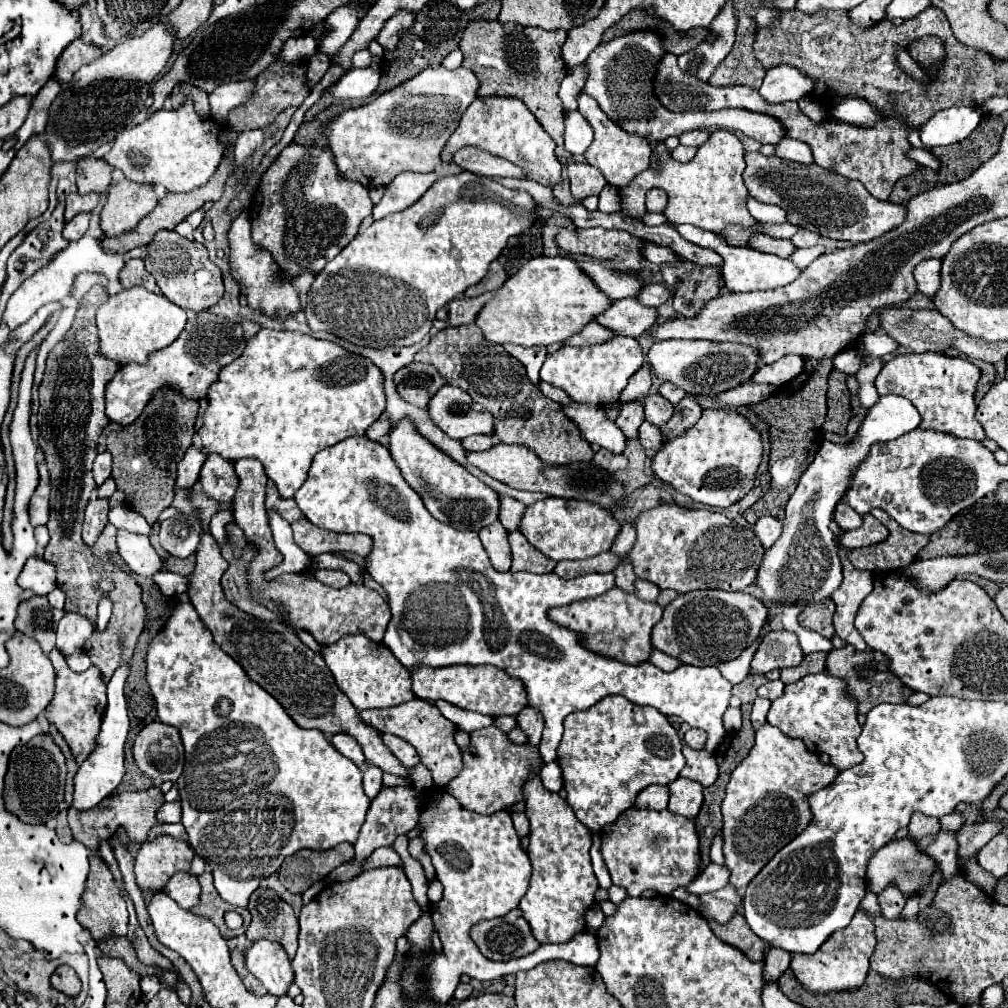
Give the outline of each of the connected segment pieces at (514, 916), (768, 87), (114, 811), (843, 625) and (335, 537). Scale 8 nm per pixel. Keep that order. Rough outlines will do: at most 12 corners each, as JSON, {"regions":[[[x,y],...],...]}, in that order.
{"regions":[[[518,909],[480,921],[472,941],[490,961],[532,953],[540,943]],[[792,65],[766,71],[758,89],[768,103],[800,101],[814,79]],[[158,787],[68,809],[74,839],[98,851],[120,827],[144,843],[164,803]],[[838,543],[844,579],[830,597],[836,603],[836,635],[860,651],[868,645],[854,627],[858,607],[872,591],[870,571],[846,559]],[[308,519],[292,523],[294,541],[308,555],[351,552],[366,557],[372,539],[326,531]]]}

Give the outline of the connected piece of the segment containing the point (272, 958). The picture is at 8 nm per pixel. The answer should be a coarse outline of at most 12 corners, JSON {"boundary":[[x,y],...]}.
{"boundary":[[256,941],[246,967],[270,995],[286,995],[292,961],[280,943]]}

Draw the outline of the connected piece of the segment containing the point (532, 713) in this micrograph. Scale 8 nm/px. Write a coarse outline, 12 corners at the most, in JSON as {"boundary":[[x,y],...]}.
{"boundary":[[526,707],[516,715],[528,743],[538,745],[544,727],[542,713]]}

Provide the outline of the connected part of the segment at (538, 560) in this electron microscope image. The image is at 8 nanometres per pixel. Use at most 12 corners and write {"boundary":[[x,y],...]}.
{"boundary":[[508,531],[510,571],[550,573],[556,561],[536,551],[520,531]]}

